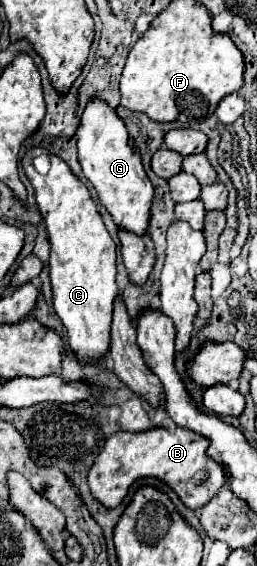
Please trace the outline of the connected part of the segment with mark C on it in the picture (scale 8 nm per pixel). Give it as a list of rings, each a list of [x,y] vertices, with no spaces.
[[[30,147],[22,159],[24,173],[28,181],[32,183],[36,191],[36,201],[38,209],[42,213],[42,219],[46,223],[48,231],[48,241],[50,241],[50,283],[54,291],[54,309],[58,317],[62,319],[66,331],[68,331],[68,343],[80,357],[80,365],[86,365],[90,359],[98,359],[108,351],[108,341],[110,341],[110,319],[112,319],[112,301],[118,293],[116,285],[116,243],[112,241],[110,233],[106,231],[102,217],[98,213],[96,203],[90,197],[90,191],[86,189],[84,183],[72,173],[72,169],[58,157],[52,155],[50,159],[50,171],[46,175],[40,175],[36,167],[32,165],[32,151]]]

